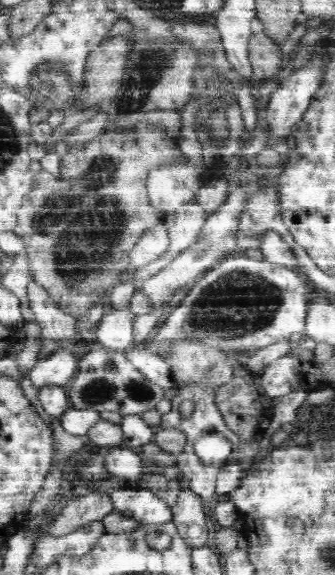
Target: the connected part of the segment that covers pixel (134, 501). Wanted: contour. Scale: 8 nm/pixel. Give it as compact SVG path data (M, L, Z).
M154 488L140 490L113 490L111 494L115 510L125 514L130 514L137 523L163 524L171 522L173 518L173 508L159 497Z

